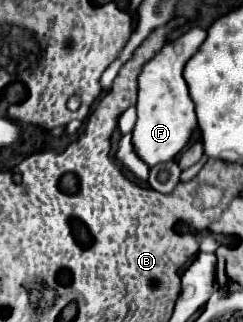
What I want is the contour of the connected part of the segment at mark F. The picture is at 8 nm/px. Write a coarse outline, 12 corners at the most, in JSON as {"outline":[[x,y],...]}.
{"outline":[[189,30],[139,76],[133,146],[173,160],[197,126],[183,78],[205,42]]}

